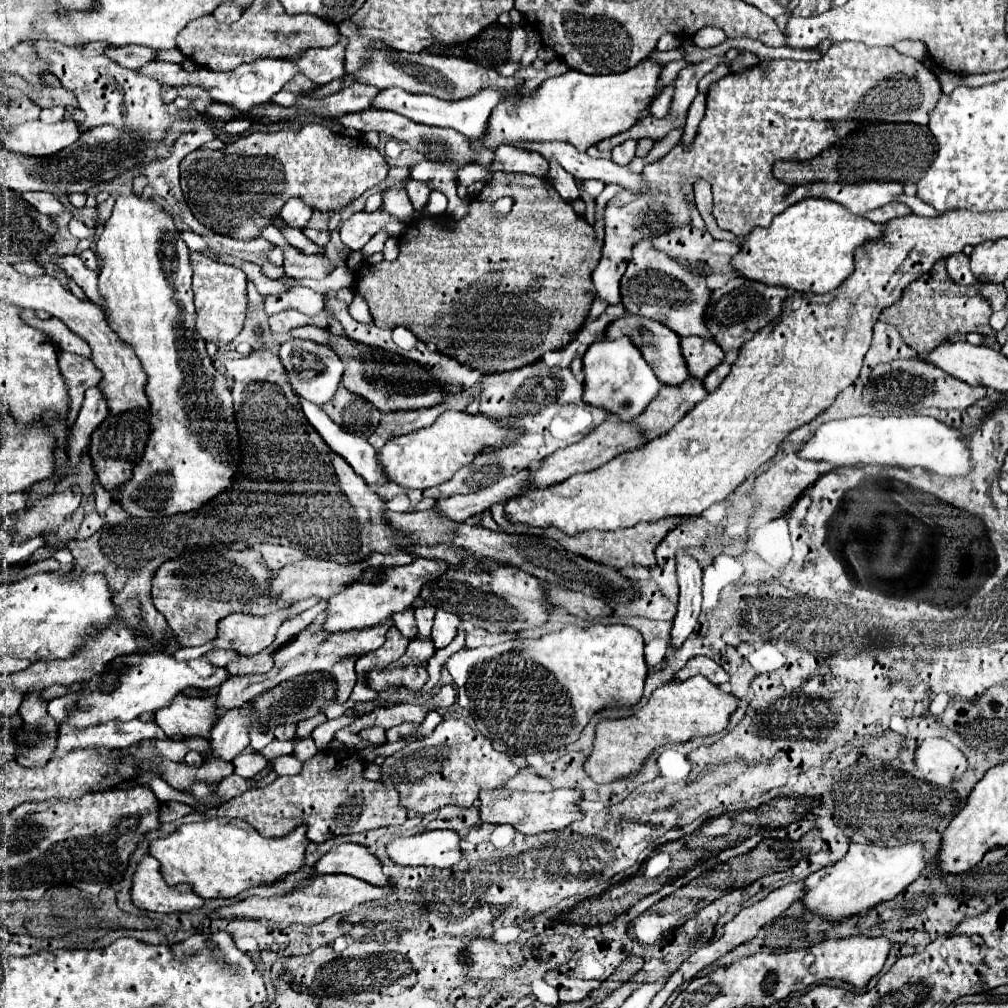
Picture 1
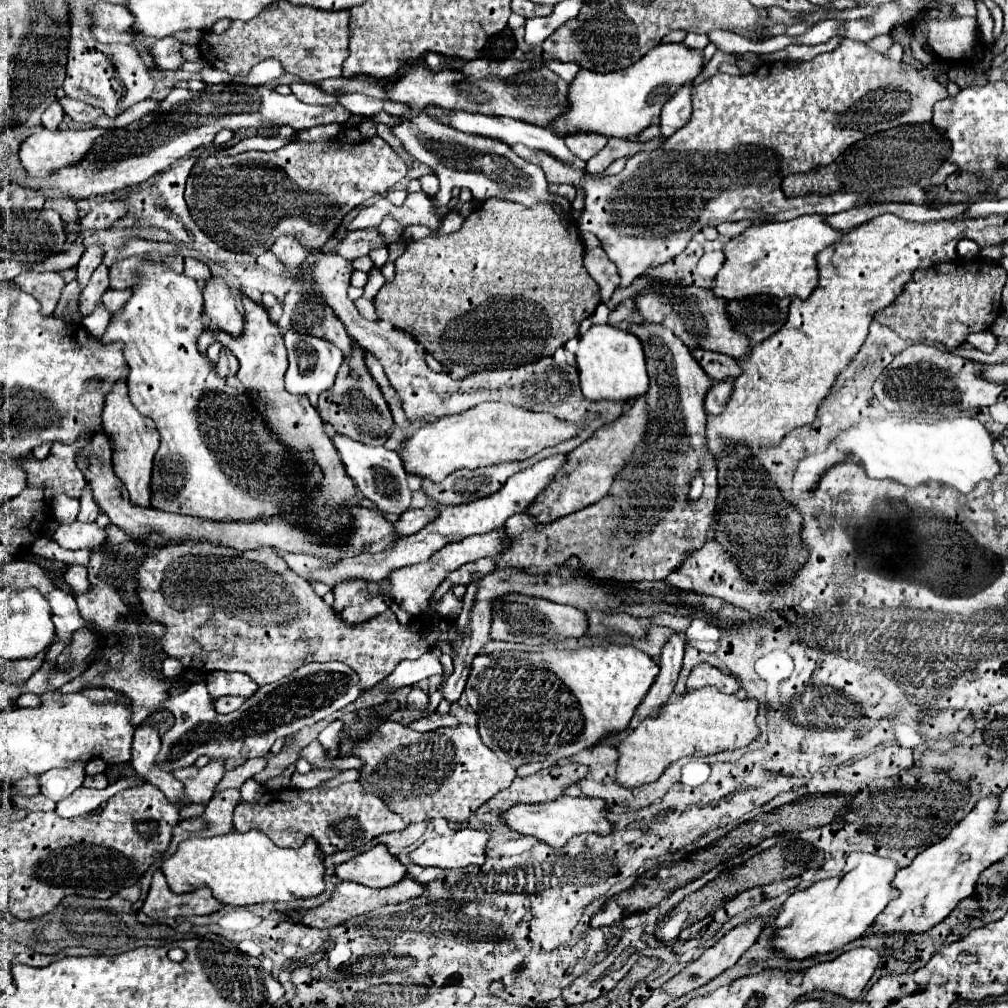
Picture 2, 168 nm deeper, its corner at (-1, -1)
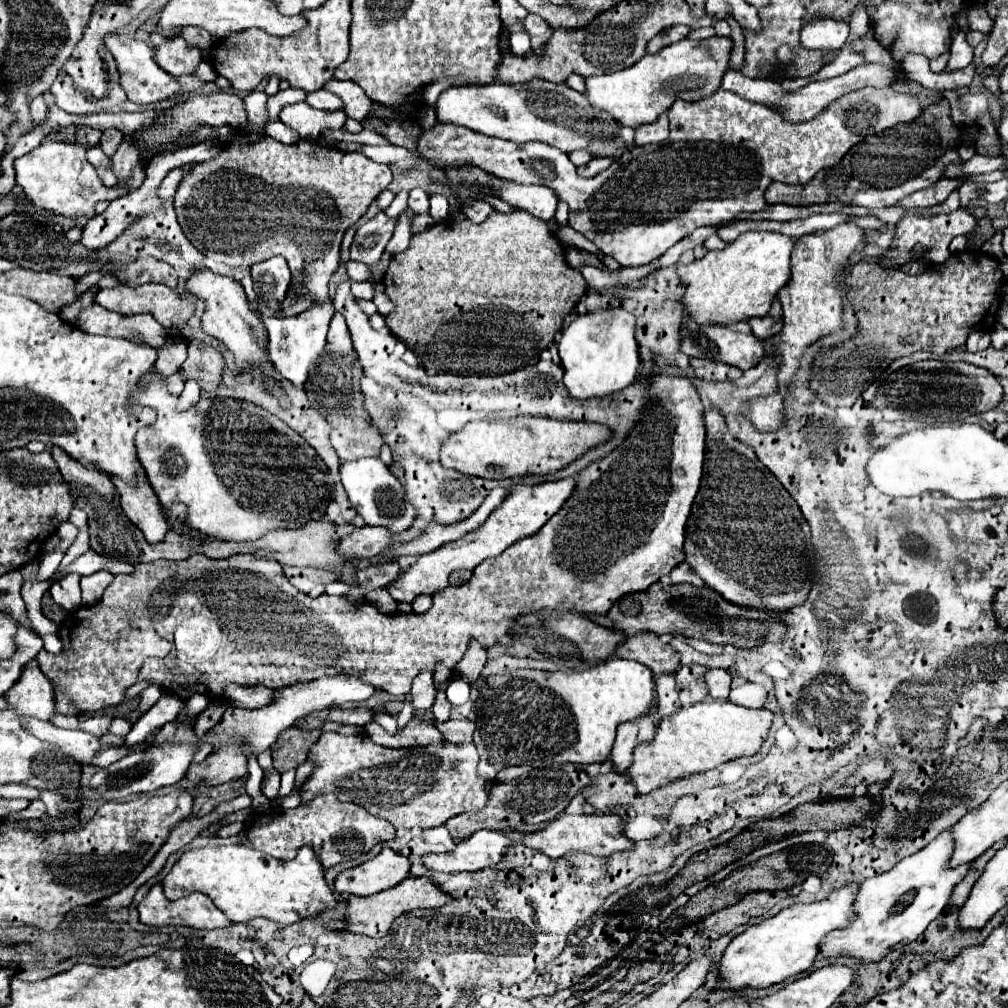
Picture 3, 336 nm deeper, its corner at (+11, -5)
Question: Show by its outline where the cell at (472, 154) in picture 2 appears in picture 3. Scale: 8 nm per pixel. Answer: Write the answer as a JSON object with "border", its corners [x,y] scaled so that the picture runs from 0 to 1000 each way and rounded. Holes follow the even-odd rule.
{"border":[[[492,178],[490,188],[494,188],[494,195],[514,207],[520,207],[528,211],[530,215],[538,219],[550,217],[550,211],[554,207],[554,193],[548,188],[542,188],[538,184],[516,184],[502,178]]]}

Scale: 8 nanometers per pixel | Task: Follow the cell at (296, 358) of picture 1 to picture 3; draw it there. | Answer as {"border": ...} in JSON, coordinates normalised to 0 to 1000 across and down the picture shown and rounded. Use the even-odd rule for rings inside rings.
{"border":[[[310,301],[304,309],[300,309],[294,314],[284,314],[284,316],[272,316],[272,314],[260,314],[264,328],[268,332],[266,336],[266,356],[272,360],[274,368],[286,376],[294,384],[302,384],[306,376],[308,362],[319,352],[321,340],[323,340],[323,330],[325,330],[325,320],[331,314],[331,303],[329,301]]]}

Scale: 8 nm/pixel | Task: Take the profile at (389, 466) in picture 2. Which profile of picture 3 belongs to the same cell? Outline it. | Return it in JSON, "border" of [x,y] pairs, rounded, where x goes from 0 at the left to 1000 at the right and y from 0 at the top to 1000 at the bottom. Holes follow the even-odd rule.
{"border":[[[365,453],[365,455],[339,459],[337,473],[347,493],[347,499],[353,503],[355,511],[363,517],[363,521],[379,521],[389,531],[397,531],[399,527],[409,523],[413,515],[413,505],[409,499],[405,499],[399,479],[387,469],[387,465],[377,455]]]}

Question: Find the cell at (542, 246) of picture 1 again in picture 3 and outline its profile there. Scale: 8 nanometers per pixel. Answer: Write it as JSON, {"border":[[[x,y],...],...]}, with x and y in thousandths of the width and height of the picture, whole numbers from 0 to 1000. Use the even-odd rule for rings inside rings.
{"border":[[[492,209],[476,223],[460,217],[444,225],[438,221],[425,225],[407,237],[403,249],[389,255],[381,285],[393,305],[383,320],[415,352],[425,372],[500,372],[532,362],[536,350],[550,340],[575,293],[581,291],[579,275],[562,263],[560,247],[544,229],[542,219],[522,209],[506,213]]]}

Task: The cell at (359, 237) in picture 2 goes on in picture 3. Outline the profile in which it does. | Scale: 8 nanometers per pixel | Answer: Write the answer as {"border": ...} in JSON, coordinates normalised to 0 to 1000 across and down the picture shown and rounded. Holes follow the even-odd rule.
{"border":[[[375,211],[371,217],[361,221],[353,229],[353,237],[349,241],[349,257],[359,259],[363,263],[371,263],[377,259],[377,253],[381,251],[391,225],[395,221],[395,215],[385,215],[383,211]]]}

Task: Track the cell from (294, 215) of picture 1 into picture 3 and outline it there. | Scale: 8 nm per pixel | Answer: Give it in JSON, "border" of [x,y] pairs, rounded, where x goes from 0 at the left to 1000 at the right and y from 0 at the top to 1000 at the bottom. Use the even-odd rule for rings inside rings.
{"border":[[[280,255],[260,259],[250,265],[250,279],[256,299],[264,305],[278,309],[278,301],[288,285],[288,267]]]}

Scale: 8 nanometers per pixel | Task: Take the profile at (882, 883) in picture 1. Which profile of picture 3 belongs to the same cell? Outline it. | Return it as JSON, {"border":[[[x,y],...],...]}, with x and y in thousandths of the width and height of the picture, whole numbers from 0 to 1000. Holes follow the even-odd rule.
{"border":[[[841,878],[831,884],[825,884],[825,888],[817,894],[790,896],[782,902],[776,902],[770,910],[760,912],[750,920],[742,920],[738,926],[730,928],[712,953],[714,973],[710,975],[710,981],[760,981],[800,963],[812,949],[812,936],[821,928],[821,924],[835,922],[845,914],[849,884],[851,878]]]}

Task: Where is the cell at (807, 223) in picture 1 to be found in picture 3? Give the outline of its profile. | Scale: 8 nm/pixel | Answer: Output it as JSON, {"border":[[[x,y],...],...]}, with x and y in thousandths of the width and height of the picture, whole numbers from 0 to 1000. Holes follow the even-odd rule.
{"border":[[[764,229],[734,233],[718,249],[704,249],[698,257],[685,263],[673,263],[673,275],[679,283],[675,295],[679,309],[692,322],[726,322],[744,314],[758,314],[764,301],[784,277],[784,251],[788,237]]]}

